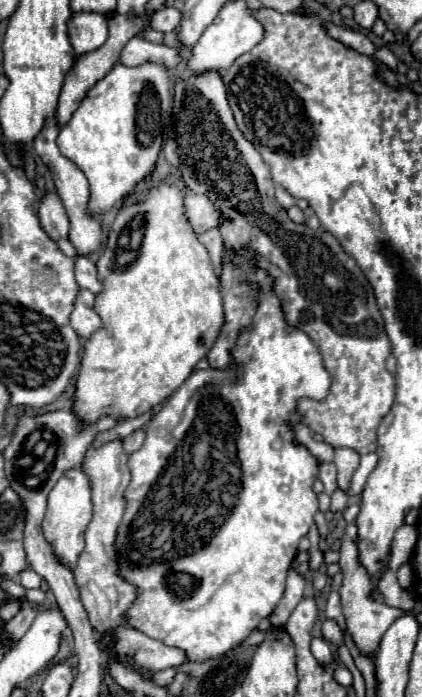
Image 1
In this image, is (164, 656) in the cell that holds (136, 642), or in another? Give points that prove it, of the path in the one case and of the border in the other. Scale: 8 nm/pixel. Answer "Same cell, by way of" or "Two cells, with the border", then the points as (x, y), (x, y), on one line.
Same cell, by way of (159, 650)

